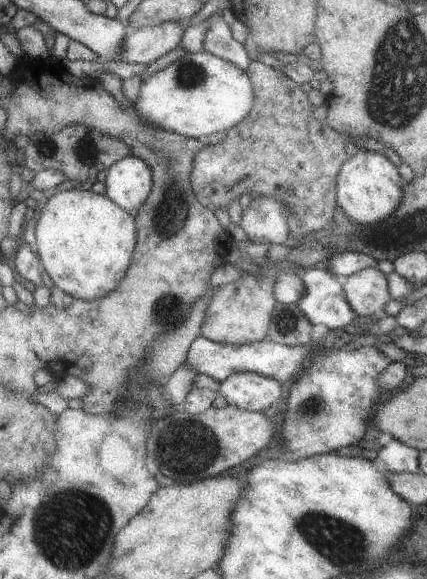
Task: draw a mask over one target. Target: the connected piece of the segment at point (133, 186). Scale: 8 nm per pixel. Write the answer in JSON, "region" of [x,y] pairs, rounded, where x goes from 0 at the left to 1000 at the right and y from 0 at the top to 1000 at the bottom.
{"region":[[[309,266],[251,290],[244,316],[251,339],[281,359],[316,368],[342,349],[356,325],[356,294]]]}

